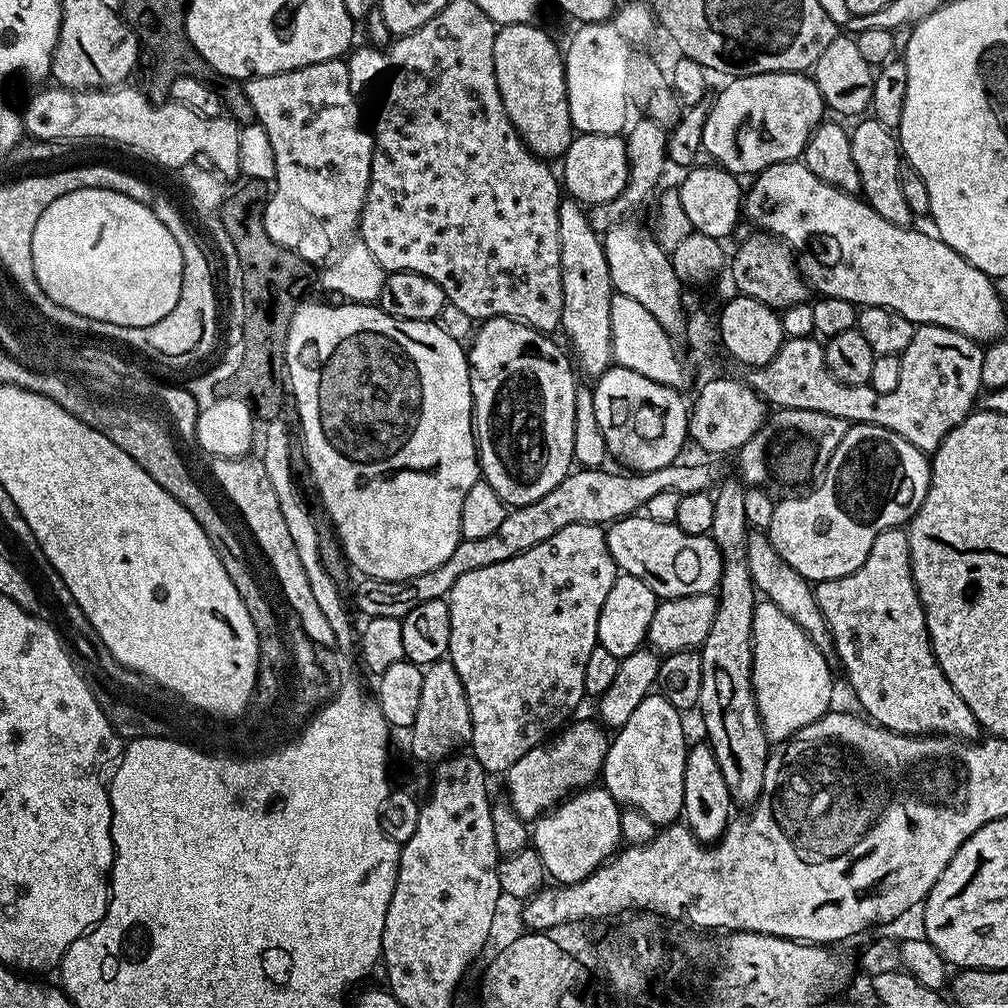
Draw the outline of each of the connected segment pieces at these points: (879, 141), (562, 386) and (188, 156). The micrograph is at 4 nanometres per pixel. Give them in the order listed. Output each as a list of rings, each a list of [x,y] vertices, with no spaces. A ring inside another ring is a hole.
[[[864,118],[859,121],[856,129],[850,132],[850,154],[854,157],[854,166],[858,166],[860,192],[862,199],[872,207],[886,222],[894,222],[894,226],[909,227],[914,217],[906,197],[902,195],[900,169],[902,153],[897,133],[891,128],[882,126],[875,118]]]
[[[495,316],[483,321],[477,328],[480,329],[477,330],[476,337],[472,340],[472,348],[470,344],[467,353],[468,369],[470,370],[470,390],[472,391],[472,418],[476,434],[476,450],[480,462],[480,471],[484,481],[490,486],[494,486],[498,498],[502,498],[505,504],[512,508],[524,508],[527,504],[538,502],[538,498],[543,498],[546,494],[550,494],[550,490],[554,490],[554,486],[558,486],[558,482],[562,482],[567,478],[568,473],[573,471],[574,402],[576,401],[576,389],[578,387],[578,381],[576,381],[577,373],[574,371],[574,364],[570,359],[569,353],[563,347],[560,349],[552,341],[553,337],[551,335],[542,333],[537,328],[530,327],[529,324],[524,324],[520,320],[511,320],[508,316]]]
[[[51,86],[36,92],[22,108],[22,119],[25,133],[34,140],[51,140],[69,142],[68,140],[113,140],[116,144],[129,144],[140,152],[145,152],[152,160],[157,160],[164,168],[179,170],[184,164],[191,164],[194,154],[205,153],[213,163],[215,171],[221,177],[232,176],[241,171],[240,129],[231,118],[223,115],[206,118],[194,114],[194,110],[186,110],[186,106],[165,102],[151,104],[136,88],[117,86],[115,88],[62,88]]]

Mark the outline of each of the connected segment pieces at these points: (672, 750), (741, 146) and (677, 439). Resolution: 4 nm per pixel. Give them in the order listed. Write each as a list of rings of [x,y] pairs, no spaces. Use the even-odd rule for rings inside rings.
[[[649,694],[624,725],[615,729],[604,758],[604,789],[617,804],[637,808],[657,826],[677,823],[684,811],[684,771],[690,744],[684,741],[684,724],[680,718],[682,712],[667,698]]]
[[[767,72],[766,74],[754,74],[753,76],[738,76],[727,81],[728,85],[717,94],[716,100],[711,101],[712,109],[706,118],[706,126],[704,127],[704,146],[703,151],[709,152],[713,156],[711,158],[719,167],[732,175],[739,178],[741,176],[755,177],[761,172],[765,172],[770,166],[775,164],[786,164],[789,162],[796,162],[803,157],[804,148],[808,144],[808,140],[812,136],[817,124],[825,119],[824,112],[826,113],[826,105],[822,94],[818,90],[816,81],[812,79],[811,75],[802,72]]]
[[[609,366],[592,388],[594,414],[598,414],[598,426],[606,438],[608,455],[614,461],[625,464],[625,469],[637,472],[653,472],[675,465],[676,455],[684,448],[688,435],[689,405],[679,391],[667,388],[634,370]]]

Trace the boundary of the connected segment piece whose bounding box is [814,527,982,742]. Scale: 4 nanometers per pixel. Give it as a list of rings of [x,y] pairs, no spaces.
[[[903,527],[878,534],[858,570],[837,580],[819,581],[814,591],[832,629],[835,659],[840,659],[848,684],[869,721],[903,736],[935,734],[968,742],[981,735],[970,706],[950,686],[932,652],[924,607],[912,581],[910,546]]]

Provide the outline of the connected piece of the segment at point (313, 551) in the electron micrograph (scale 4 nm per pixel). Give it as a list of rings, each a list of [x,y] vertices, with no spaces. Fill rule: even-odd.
[[[280,418],[260,420],[254,428],[254,448],[258,453],[258,459],[266,466],[266,474],[274,486],[274,494],[278,494],[278,506],[282,506],[282,518],[286,521],[286,527],[290,529],[290,539],[298,549],[298,559],[306,569],[306,578],[310,578],[310,591],[313,592],[322,614],[326,614],[326,619],[334,630],[335,647],[341,648],[344,652],[350,651],[351,648],[353,651],[358,636],[354,628],[352,632],[352,620],[348,617],[343,602],[340,601],[340,592],[336,589],[331,574],[324,569],[324,564],[320,561],[320,532],[316,529],[316,524],[312,521],[299,490],[296,489],[296,480],[292,477],[292,440],[288,437],[288,428],[282,420]]]

